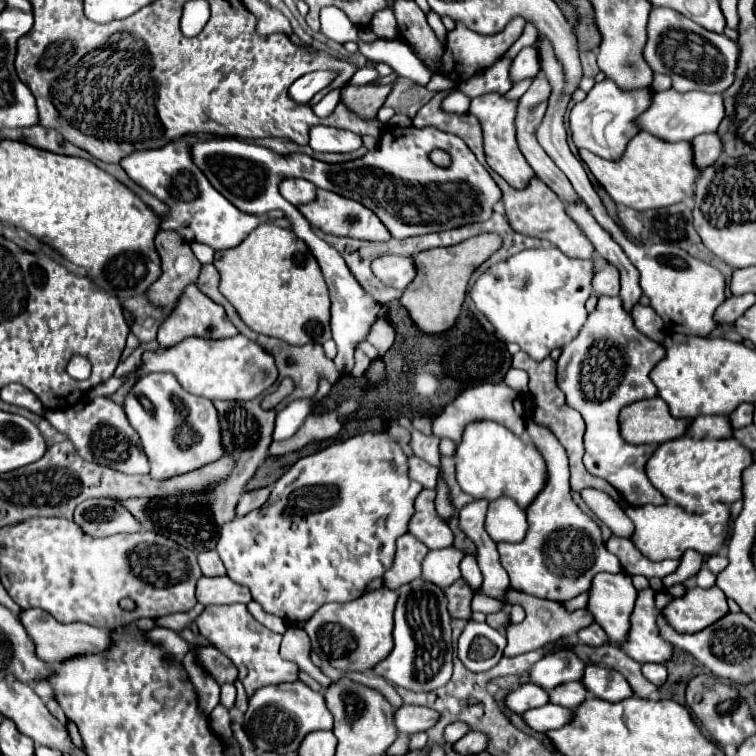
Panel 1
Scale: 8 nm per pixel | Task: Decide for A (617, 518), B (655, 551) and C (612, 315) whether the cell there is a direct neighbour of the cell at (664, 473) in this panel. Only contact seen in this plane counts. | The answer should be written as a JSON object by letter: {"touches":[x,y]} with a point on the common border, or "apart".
{"A":"apart","B":{"touches":[695,512]},"C":{"touches":[650,480]}}

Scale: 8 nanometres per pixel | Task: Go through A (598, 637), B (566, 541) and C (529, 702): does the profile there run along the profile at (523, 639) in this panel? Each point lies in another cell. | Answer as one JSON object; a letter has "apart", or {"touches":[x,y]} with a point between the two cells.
{"A":{"touches":[584,626]},"B":{"touches":[534,595]},"C":"apart"}

